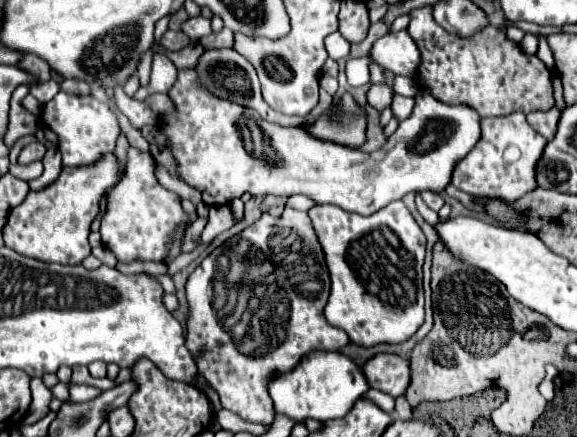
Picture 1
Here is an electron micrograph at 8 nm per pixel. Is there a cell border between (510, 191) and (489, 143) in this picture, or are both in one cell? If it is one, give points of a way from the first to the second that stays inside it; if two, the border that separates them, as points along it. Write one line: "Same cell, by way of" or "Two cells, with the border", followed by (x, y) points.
Same cell, by way of (501, 167)

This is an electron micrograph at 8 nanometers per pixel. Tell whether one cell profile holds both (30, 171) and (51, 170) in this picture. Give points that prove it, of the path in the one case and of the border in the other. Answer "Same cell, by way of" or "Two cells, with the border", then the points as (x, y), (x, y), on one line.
Two cells, with the border (29, 181), (35, 180), (43, 174), (42, 161)

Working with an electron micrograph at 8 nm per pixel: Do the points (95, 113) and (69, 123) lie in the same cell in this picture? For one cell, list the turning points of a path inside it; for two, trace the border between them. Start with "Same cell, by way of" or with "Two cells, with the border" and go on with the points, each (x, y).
Same cell, by way of (82, 112)

